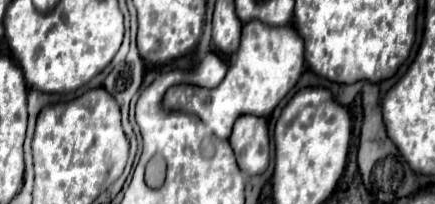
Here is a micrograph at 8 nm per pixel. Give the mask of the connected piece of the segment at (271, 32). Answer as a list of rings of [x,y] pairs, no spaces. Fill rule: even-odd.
[[[253,19],[243,25],[241,45],[231,55],[229,64],[225,79],[215,89],[201,91],[197,85],[173,85],[167,89],[163,97],[163,109],[197,115],[217,139],[229,139],[233,123],[239,115],[251,113],[267,117],[277,107],[277,103],[295,87],[305,67],[303,41],[293,25],[271,27]]]

